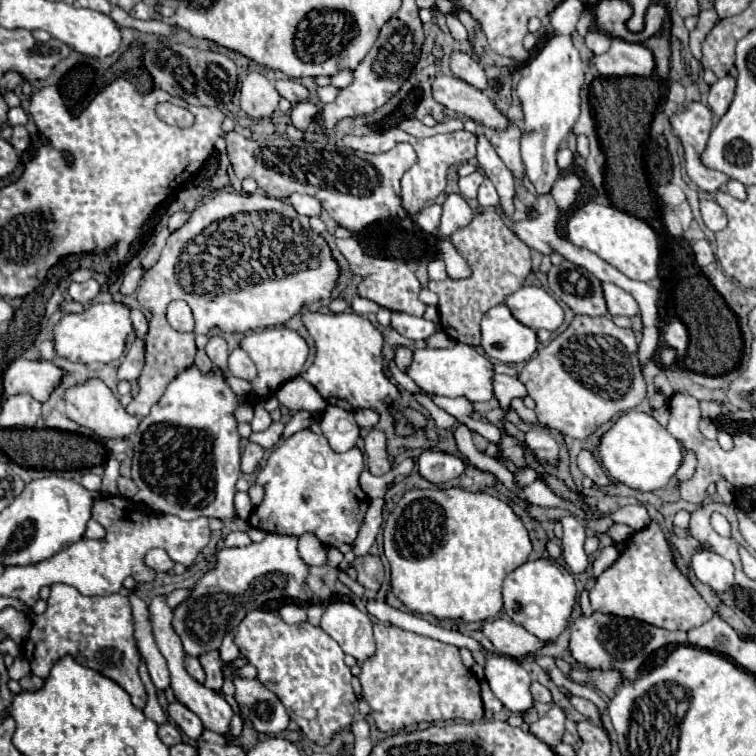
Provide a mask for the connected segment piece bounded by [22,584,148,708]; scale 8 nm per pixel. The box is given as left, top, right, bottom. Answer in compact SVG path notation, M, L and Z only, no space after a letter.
M66 584L52 586L48 610L40 616L24 612L32 620L30 634L22 644L23 655L30 660L31 673L46 678L52 664L64 654L72 654L80 664L102 672L118 682L132 698L136 708L146 706L146 688L138 676L140 654L132 638L132 610L130 600L120 594L112 596L82 596L76 588Z

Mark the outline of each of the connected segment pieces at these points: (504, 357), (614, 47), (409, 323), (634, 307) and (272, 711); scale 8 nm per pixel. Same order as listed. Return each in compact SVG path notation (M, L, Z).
M506 304L490 308L482 316L482 348L500 362L526 362L538 348L536 332L520 324Z
M612 38L608 52L592 54L590 66L600 76L650 76L654 56L644 44Z
M392 312L390 326L410 340L426 340L438 328L438 324L434 322L428 322L424 318L416 318L410 314L402 314L402 312Z
M602 284L602 286L604 286L606 306L608 306L608 312L612 316L628 316L628 318L632 318L632 316L636 316L640 312L636 300L626 290L622 290L616 284Z
M226 664L224 678L232 680L236 686L236 702L240 708L240 716L250 720L258 732L264 734L278 734L288 728L290 716L280 702L280 698L264 686L258 678L240 678L234 676L238 668Z

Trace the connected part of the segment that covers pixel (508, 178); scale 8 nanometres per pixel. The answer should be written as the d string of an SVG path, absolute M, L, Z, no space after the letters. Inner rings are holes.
M478 134L478 156L476 158L484 174L492 180L492 184L498 190L500 208L504 210L506 218L512 218L514 214L514 178L484 134Z

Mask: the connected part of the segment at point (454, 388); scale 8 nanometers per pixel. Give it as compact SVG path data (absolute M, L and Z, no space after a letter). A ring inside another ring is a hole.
M456 344L452 348L418 348L414 350L414 360L408 368L408 376L422 390L448 398L466 396L470 402L488 402L494 398L494 374L492 362L466 344Z

